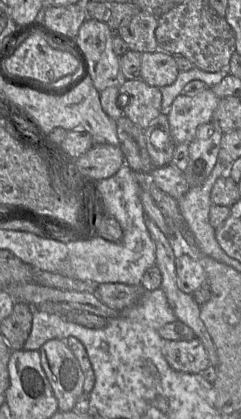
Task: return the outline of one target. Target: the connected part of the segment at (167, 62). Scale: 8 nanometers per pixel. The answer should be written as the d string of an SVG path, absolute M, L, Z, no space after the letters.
M165 51L141 54L140 78L150 86L161 88L171 85L179 72L175 57Z

